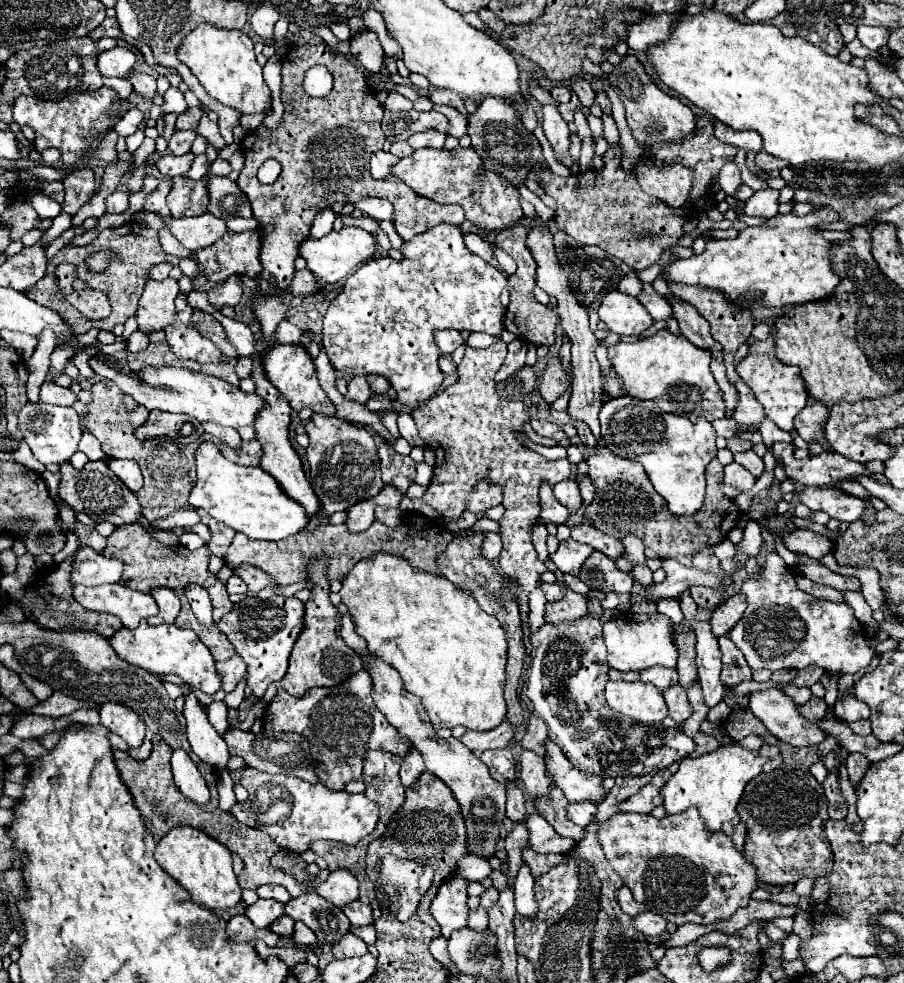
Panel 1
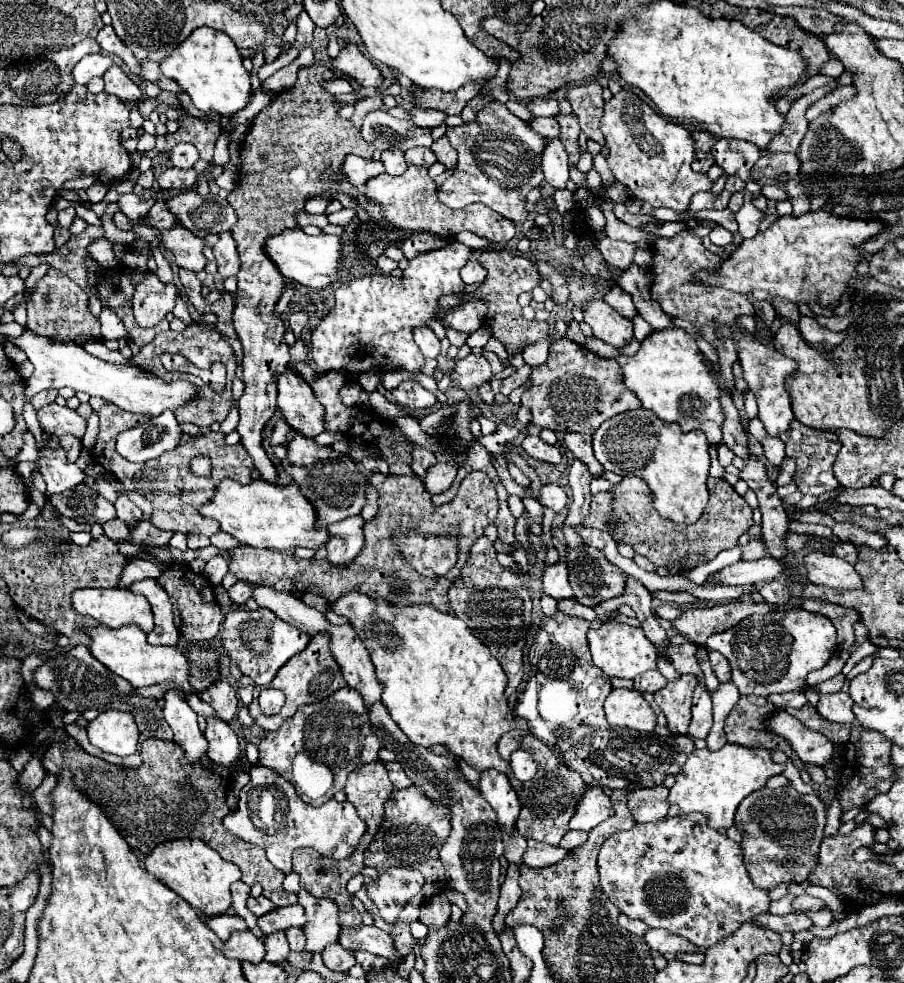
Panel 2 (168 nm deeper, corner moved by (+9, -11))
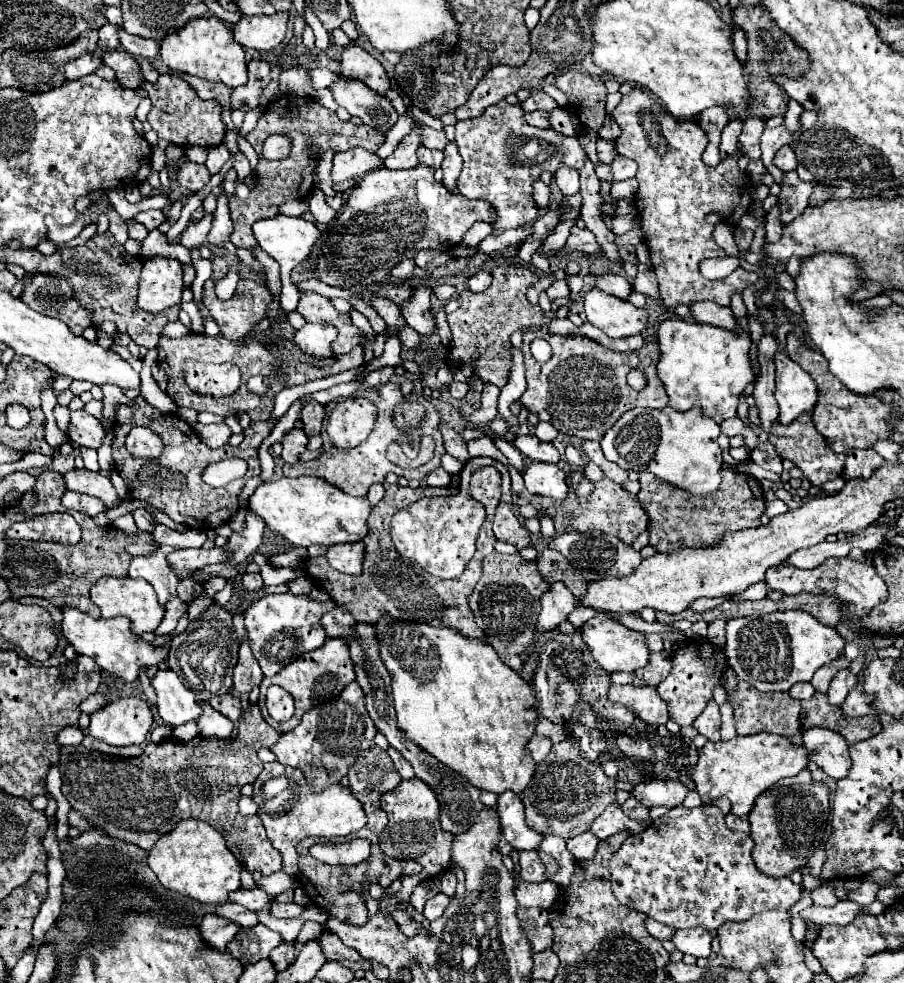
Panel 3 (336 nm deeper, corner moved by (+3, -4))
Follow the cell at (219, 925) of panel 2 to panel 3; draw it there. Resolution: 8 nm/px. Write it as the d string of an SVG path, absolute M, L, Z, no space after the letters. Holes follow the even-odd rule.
M206 914L200 922L200 938L216 950L226 950L226 944L236 936L240 930L238 924L226 922L224 918L218 918L216 914Z

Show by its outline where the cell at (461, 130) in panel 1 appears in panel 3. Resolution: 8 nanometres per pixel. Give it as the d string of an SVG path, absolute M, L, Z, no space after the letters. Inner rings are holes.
M450 142L446 148L444 148L444 162L442 162L442 170L444 170L444 180L442 184L448 188L448 190L454 190L456 188L456 180L460 176L460 170L462 170L462 158L458 154L458 148L454 142Z

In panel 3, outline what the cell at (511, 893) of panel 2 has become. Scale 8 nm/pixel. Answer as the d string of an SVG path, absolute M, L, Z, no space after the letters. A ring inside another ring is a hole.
M520 880L516 886L516 900L520 906L542 906L550 908L558 896L558 886L550 880L542 884L530 884Z

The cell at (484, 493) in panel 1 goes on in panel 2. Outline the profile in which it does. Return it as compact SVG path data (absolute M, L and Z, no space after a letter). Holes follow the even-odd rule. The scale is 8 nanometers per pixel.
M472 471L466 475L466 479L460 483L458 495L442 505L442 507L432 507L430 503L430 493L424 489L422 481L416 477L408 475L382 475L382 473L370 473L368 483L378 489L380 499L380 515L368 521L368 539L354 559L354 563L348 563L346 567L334 567L330 565L328 559L298 559L288 553L280 551L270 551L270 549L254 549L254 547L234 547L228 549L230 559L228 567L238 581L246 583L264 583L276 591L300 591L300 593L316 593L324 595L330 603L342 597L348 591L360 591L368 593L372 597L382 597L390 603L396 605L410 605L410 603L430 603L440 611L450 611L448 607L448 597L446 591L450 583L458 577L462 565L468 559L470 545L478 535L484 533L484 527L496 519L498 513L498 497L494 491L492 481L488 479L486 473ZM418 529L422 533L430 535L444 535L446 531L460 531L458 535L458 561L454 569L446 577L438 579L426 579L424 575L418 575L406 563L404 555L398 551L398 545L394 543L392 533L396 531L410 531Z

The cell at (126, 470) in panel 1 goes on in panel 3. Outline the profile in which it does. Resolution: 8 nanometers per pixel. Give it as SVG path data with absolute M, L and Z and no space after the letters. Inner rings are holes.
M144 508L134 510L132 516L134 516L134 520L136 520L136 526L138 526L142 532L150 532L150 534L152 534L152 530L154 530L154 520L152 520L152 516L150 516Z

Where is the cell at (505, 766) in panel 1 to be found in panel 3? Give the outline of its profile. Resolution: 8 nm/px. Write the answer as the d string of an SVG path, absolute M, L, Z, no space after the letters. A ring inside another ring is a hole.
M504 792L498 798L498 816L504 838L516 850L538 850L542 834L530 830L524 822L524 804L512 792Z

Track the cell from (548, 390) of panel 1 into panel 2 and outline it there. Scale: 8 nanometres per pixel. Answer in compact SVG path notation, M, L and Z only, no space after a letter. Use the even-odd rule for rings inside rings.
M566 337L550 345L548 361L534 367L530 377L532 387L522 395L522 405L532 411L530 423L542 429L592 435L612 415L640 407L638 397L624 387L622 371L614 359L602 359Z

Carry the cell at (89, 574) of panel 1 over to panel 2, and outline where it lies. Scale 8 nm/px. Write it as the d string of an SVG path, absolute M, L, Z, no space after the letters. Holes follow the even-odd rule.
M130 561L126 563L122 575L118 577L118 587L120 589L128 589L132 583L142 581L142 579L154 579L160 575L160 567L148 561Z

